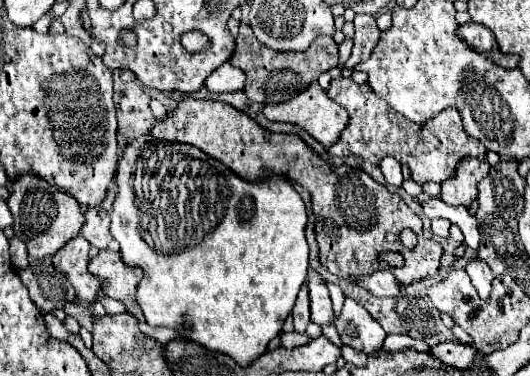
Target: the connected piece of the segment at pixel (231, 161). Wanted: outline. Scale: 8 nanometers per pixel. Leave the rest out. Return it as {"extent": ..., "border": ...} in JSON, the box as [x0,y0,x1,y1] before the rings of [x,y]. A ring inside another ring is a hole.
{"extent":[151,97,443,285],"border":[[[187,97],[179,101],[179,105],[173,111],[169,111],[163,119],[155,121],[155,125],[151,127],[151,137],[155,141],[195,145],[213,159],[227,165],[233,173],[249,181],[259,181],[259,177],[267,177],[271,173],[285,173],[293,181],[301,183],[313,199],[311,207],[315,215],[315,233],[319,243],[321,265],[337,277],[353,281],[361,275],[381,271],[381,251],[398,252],[404,257],[403,267],[391,269],[401,285],[425,279],[437,273],[439,269],[443,247],[423,236],[422,220],[405,205],[405,201],[397,193],[373,181],[361,169],[353,169],[347,165],[329,165],[299,135],[265,131],[247,113],[227,103]],[[403,229],[411,229],[417,234],[418,243],[414,249],[408,249],[400,243],[399,235]]]}

